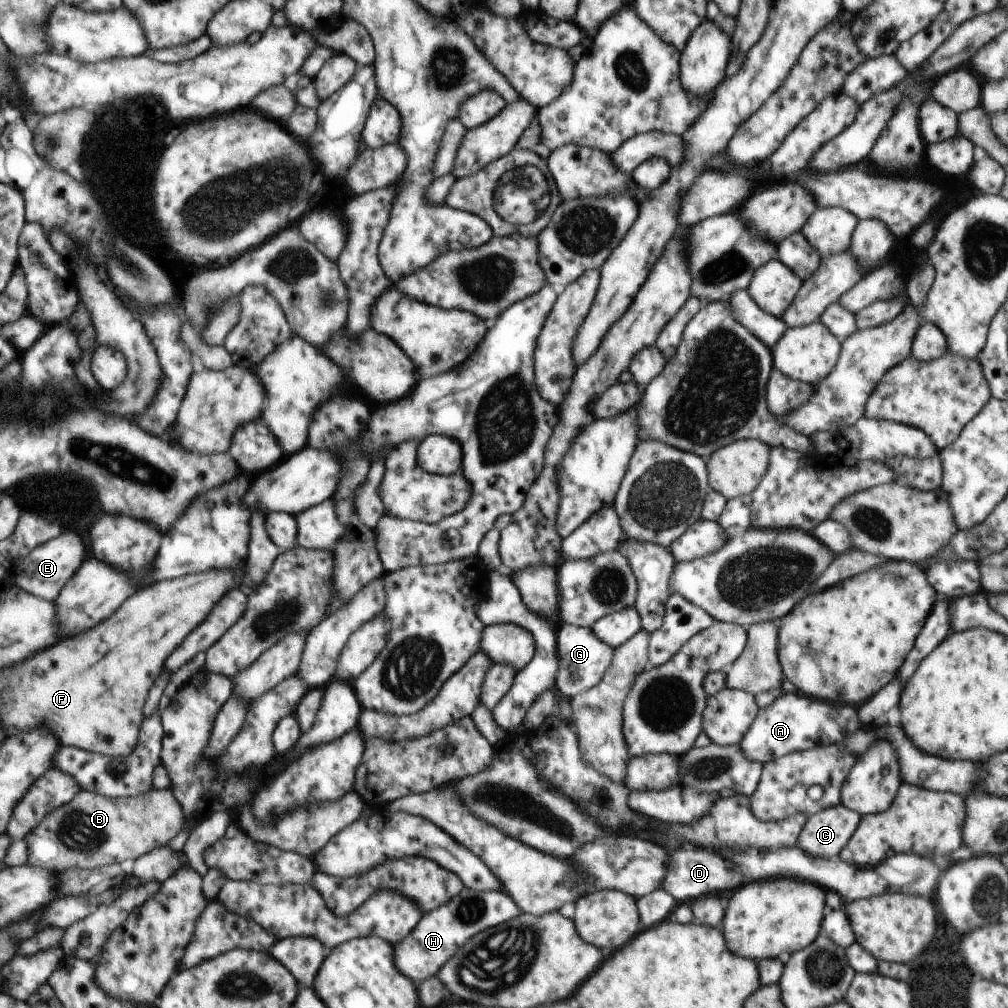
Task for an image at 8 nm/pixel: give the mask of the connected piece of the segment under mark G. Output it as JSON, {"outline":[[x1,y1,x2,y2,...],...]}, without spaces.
{"outline":[[561,624,558,627,557,636,559,670,555,689,569,700,600,684,613,662,614,650,598,639,590,627]]}

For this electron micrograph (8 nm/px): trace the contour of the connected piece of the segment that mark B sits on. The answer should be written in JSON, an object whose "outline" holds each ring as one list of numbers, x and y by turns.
{"outline":[[153,789,150,793,134,797,107,798,97,793,82,791,73,800,49,812,48,816,24,840,29,847,30,864,54,872,69,869,99,869,111,863,136,861,152,850,166,846,184,830,185,814,180,800,168,789]]}

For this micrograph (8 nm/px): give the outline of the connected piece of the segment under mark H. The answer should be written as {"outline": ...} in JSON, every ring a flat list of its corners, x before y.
{"outline":[[463,890,448,903,438,909,424,913,418,925,397,945,394,945,394,965,398,971,411,979,414,984,420,984,434,977,462,946,478,932,483,932,496,924,502,924,519,916,517,904,504,891,474,891]]}

